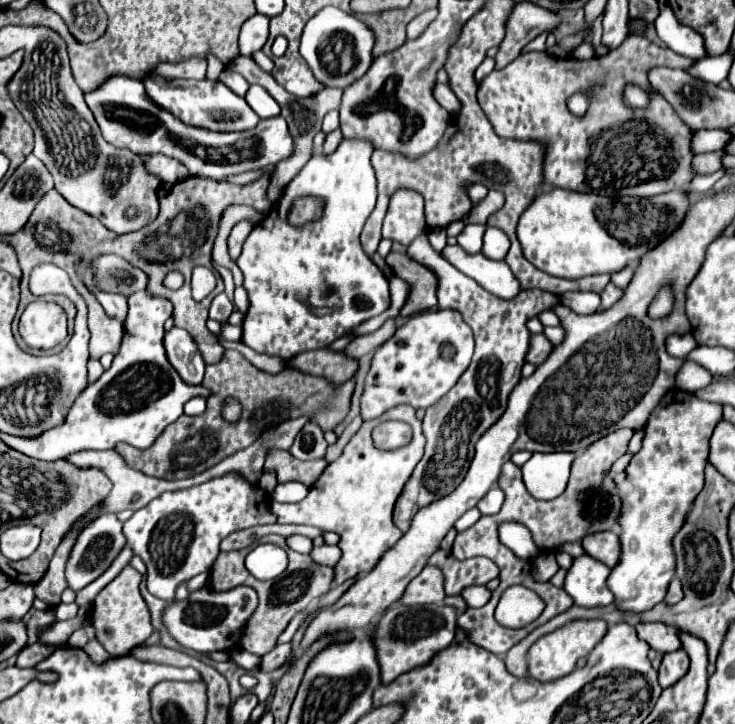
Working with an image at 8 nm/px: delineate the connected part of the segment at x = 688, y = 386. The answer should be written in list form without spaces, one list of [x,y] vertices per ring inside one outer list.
[[[685,361],[679,369],[679,373],[675,375],[675,387],[695,393],[697,389],[707,387],[711,383],[711,379],[713,379],[713,375],[705,367],[701,367],[693,361]]]

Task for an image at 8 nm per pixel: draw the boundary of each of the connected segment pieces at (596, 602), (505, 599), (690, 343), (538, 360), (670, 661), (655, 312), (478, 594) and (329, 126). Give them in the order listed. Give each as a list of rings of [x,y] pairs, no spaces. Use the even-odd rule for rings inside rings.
[[[583,555],[573,561],[565,577],[565,591],[571,595],[575,605],[581,607],[603,607],[613,603],[613,593],[607,587],[611,569],[601,561]]]
[[[513,585],[509,587],[495,609],[495,619],[505,627],[525,627],[533,623],[545,609],[545,603],[527,587]]]
[[[675,333],[666,339],[665,348],[669,355],[687,359],[687,355],[695,349],[695,339],[691,333],[683,333],[683,335]]]
[[[531,335],[531,351],[527,355],[527,361],[541,365],[551,351],[553,351],[553,343],[545,335]]]
[[[679,649],[673,653],[663,655],[663,663],[659,667],[659,683],[663,689],[675,685],[681,677],[685,677],[689,671],[689,655]]]
[[[665,287],[665,291],[659,291],[659,295],[655,297],[655,301],[651,303],[649,315],[651,315],[651,317],[663,317],[663,315],[667,315],[667,313],[671,311],[671,307],[673,307],[673,295],[671,295],[671,291]]]
[[[473,585],[473,587],[467,587],[461,597],[467,601],[469,607],[483,607],[489,597],[491,597],[491,591],[485,587],[485,585]]]
[[[337,110],[329,111],[329,113],[325,115],[325,119],[323,119],[323,133],[327,135],[327,133],[335,131],[335,129],[337,129],[337,127],[339,126],[340,126],[339,112]]]

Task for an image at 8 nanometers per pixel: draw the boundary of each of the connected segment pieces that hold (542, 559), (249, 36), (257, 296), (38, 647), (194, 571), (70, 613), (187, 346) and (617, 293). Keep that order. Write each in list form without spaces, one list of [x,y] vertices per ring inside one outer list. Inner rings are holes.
[[[539,553],[533,563],[533,575],[537,581],[549,581],[557,573],[559,565],[555,561],[555,553]]]
[[[253,15],[243,23],[241,35],[239,35],[239,53],[243,57],[253,57],[269,37],[269,17],[265,15]]]
[[[341,141],[335,153],[331,155],[313,155],[309,163],[287,183],[281,199],[271,207],[269,215],[255,225],[249,237],[243,243],[243,253],[237,261],[243,271],[243,287],[249,293],[251,307],[243,321],[243,343],[255,351],[277,355],[283,361],[293,359],[303,351],[313,351],[329,347],[335,339],[347,335],[361,323],[369,321],[375,315],[381,315],[389,307],[389,283],[383,271],[363,253],[359,235],[371,215],[377,199],[377,181],[369,157],[373,147],[355,141]],[[301,195],[319,195],[325,199],[323,219],[307,227],[291,227],[287,223],[287,211],[295,197]]]
[[[33,643],[27,645],[19,657],[17,657],[17,667],[35,667],[39,661],[43,661],[49,653],[51,653],[51,645],[41,645],[41,643]]]
[[[231,471],[189,489],[161,493],[149,505],[135,511],[133,517],[123,523],[123,531],[127,535],[127,545],[147,565],[149,593],[173,601],[179,583],[209,571],[219,555],[221,539],[239,529],[277,521],[269,503],[271,497],[259,485],[249,483],[241,473]]]
[[[61,603],[61,605],[55,609],[57,621],[67,621],[67,619],[73,619],[75,615],[77,615],[77,605],[75,605],[75,603],[71,603],[71,605]]]
[[[173,327],[165,333],[163,345],[167,351],[167,359],[175,367],[179,377],[189,385],[201,385],[205,375],[205,361],[193,337],[187,331]]]
[[[609,283],[609,287],[605,287],[605,289],[603,289],[603,295],[601,295],[601,299],[603,299],[601,307],[603,307],[603,309],[613,307],[621,297],[623,297],[623,291],[617,289],[613,283]]]

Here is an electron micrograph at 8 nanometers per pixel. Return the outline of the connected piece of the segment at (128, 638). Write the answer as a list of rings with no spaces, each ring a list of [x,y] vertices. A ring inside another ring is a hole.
[[[127,565],[97,597],[93,603],[93,609],[89,613],[93,627],[95,627],[95,637],[97,641],[115,657],[127,655],[133,647],[141,645],[153,631],[151,625],[151,615],[147,609],[145,599],[139,593],[139,571]],[[111,629],[111,635],[105,631]]]

